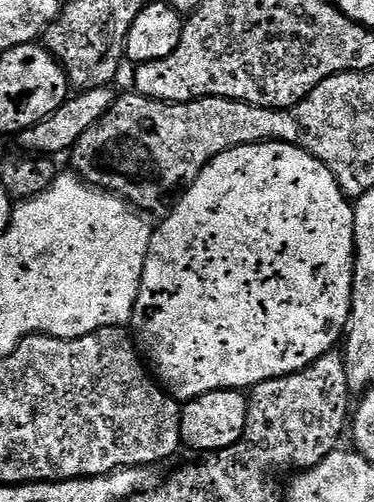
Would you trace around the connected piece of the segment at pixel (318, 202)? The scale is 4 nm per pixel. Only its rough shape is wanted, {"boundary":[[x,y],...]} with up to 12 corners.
{"boundary":[[297,145],[217,156],[151,233],[133,338],[180,401],[351,321],[355,208]]}

